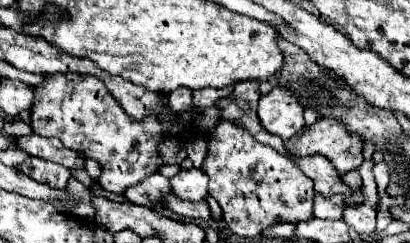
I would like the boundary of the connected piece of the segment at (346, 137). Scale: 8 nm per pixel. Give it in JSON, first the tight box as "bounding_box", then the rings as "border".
{"bounding_box":[285,119,363,173],"border":[[[319,119],[307,127],[303,135],[295,135],[285,143],[293,155],[329,155],[339,173],[357,169],[363,163],[363,143],[357,135],[349,135],[337,119]]]}

